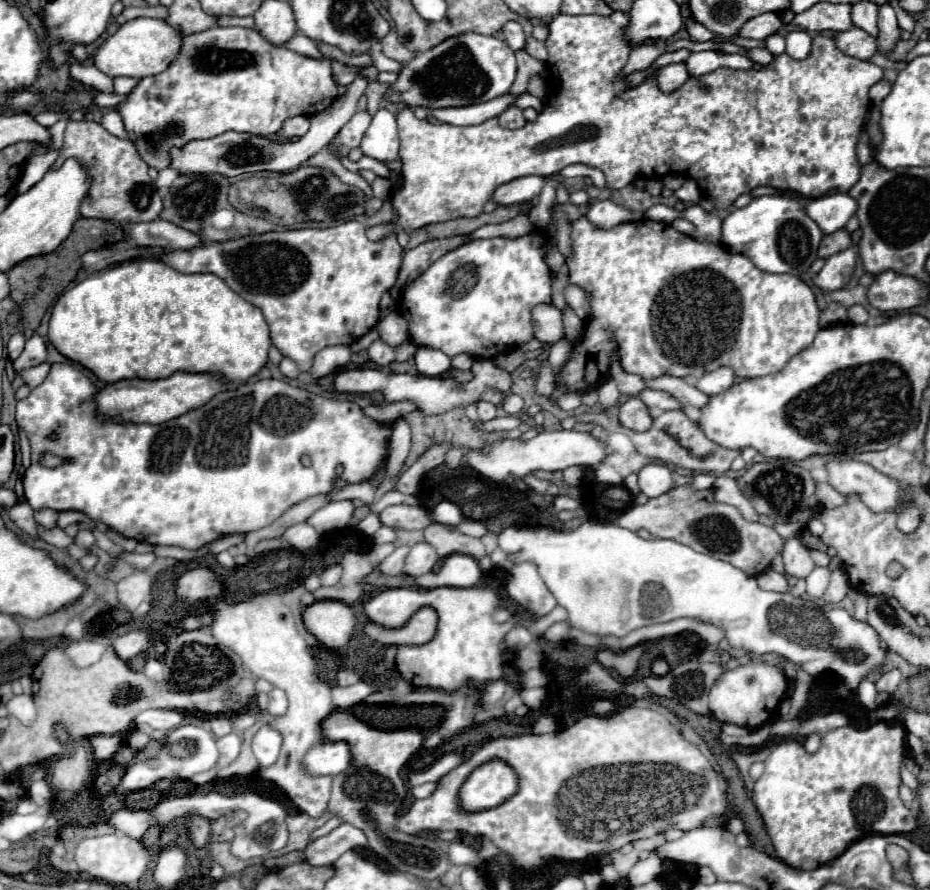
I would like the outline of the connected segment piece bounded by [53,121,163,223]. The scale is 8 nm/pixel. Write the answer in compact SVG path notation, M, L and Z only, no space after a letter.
M69 121L65 129L65 145L61 147L59 159L53 167L61 165L61 159L77 157L83 165L91 169L93 183L89 195L81 203L83 217L107 219L115 223L139 223L139 221L153 221L159 217L163 203L157 193L155 183L147 175L147 163L137 155L133 143L113 137L95 121Z

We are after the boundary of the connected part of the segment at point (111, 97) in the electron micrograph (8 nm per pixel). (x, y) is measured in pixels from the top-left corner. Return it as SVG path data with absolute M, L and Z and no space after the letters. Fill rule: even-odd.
M99 92L93 99L93 103L100 109L117 106L121 101L125 101L126 95L106 94Z

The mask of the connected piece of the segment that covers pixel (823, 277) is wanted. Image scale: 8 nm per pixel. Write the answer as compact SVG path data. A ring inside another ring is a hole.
M853 245L833 257L829 257L825 261L825 267L821 269L821 273L815 277L815 285L823 291L835 291L835 289L843 289L855 269L855 259L857 259L859 247Z

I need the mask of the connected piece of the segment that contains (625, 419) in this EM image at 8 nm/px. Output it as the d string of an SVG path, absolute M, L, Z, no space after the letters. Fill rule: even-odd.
M629 397L625 403L619 405L619 421L635 431L647 431L653 423L647 405L639 397Z

